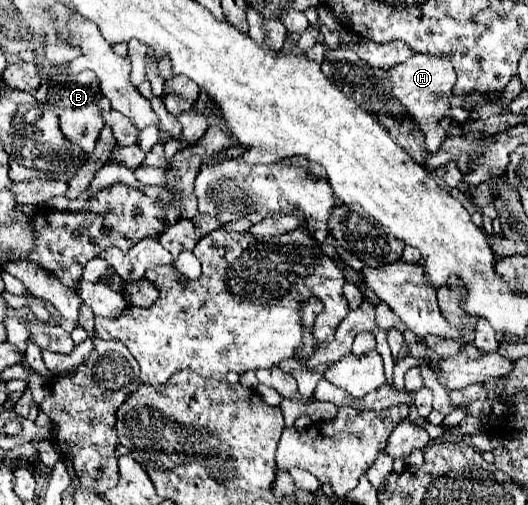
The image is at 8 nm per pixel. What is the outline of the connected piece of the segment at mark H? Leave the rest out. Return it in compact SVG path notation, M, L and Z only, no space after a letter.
M415 54L409 60L395 64L385 70L385 76L391 86L391 96L397 98L403 106L409 118L413 118L419 124L419 130L425 134L423 150L435 154L441 146L441 142L447 138L447 130L441 128L441 118L449 110L449 96L451 88L455 84L455 70L447 58L433 58L429 54Z

